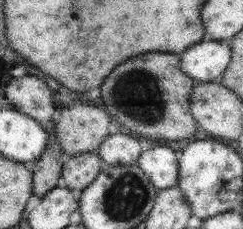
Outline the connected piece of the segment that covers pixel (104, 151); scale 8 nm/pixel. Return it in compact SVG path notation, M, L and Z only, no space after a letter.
M117 133L107 135L97 151L104 165L121 166L135 163L141 149L133 137Z

